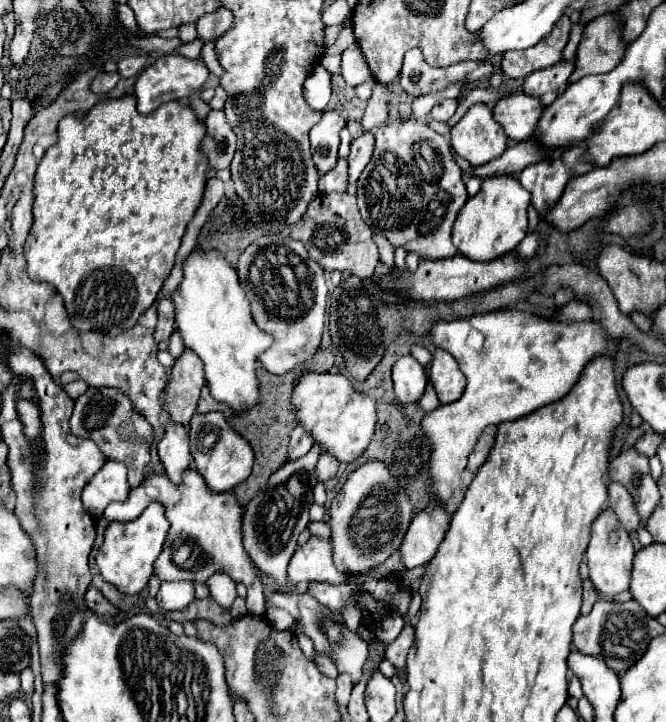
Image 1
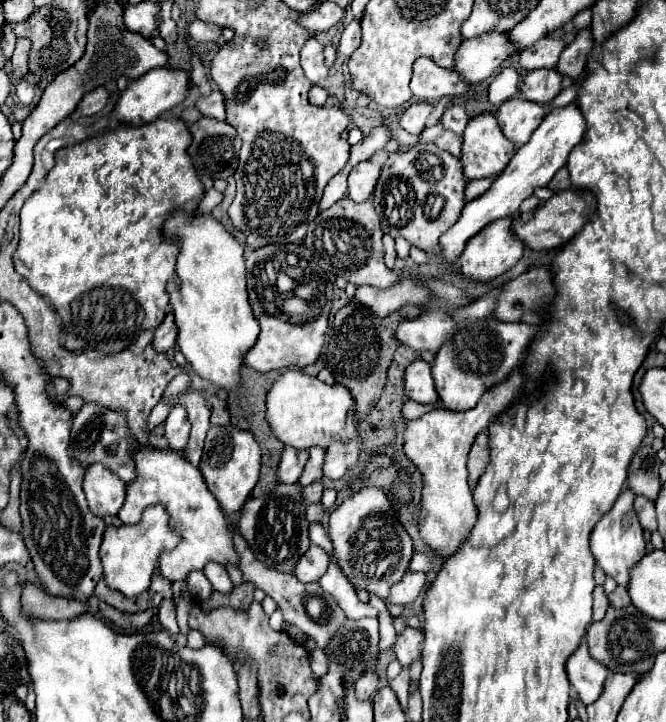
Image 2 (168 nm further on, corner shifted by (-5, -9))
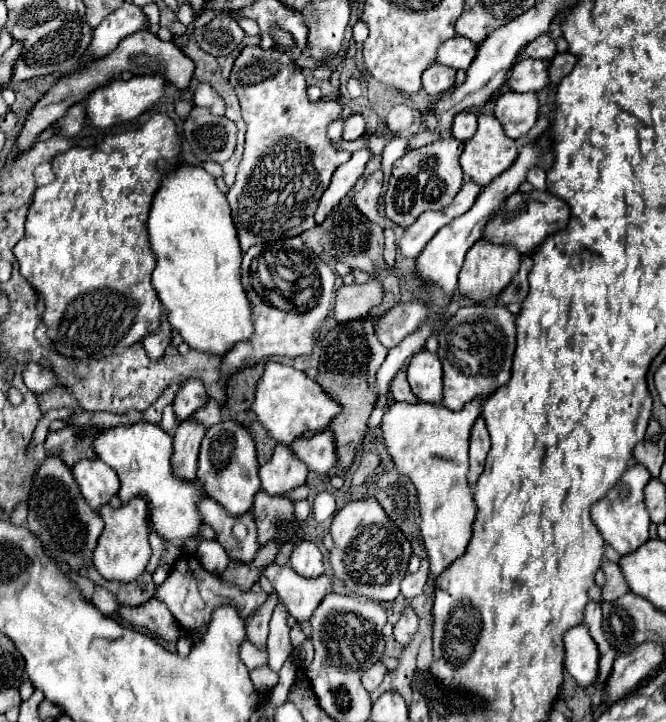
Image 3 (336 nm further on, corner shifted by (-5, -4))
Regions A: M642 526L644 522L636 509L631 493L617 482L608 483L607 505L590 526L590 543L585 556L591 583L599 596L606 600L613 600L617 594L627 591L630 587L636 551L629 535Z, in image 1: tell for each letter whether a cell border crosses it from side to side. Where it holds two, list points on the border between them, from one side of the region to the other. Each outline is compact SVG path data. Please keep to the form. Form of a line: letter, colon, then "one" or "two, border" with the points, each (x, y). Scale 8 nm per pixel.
A: two, border (606, 508), (611, 508), (614, 511), (617, 520), (630, 533)

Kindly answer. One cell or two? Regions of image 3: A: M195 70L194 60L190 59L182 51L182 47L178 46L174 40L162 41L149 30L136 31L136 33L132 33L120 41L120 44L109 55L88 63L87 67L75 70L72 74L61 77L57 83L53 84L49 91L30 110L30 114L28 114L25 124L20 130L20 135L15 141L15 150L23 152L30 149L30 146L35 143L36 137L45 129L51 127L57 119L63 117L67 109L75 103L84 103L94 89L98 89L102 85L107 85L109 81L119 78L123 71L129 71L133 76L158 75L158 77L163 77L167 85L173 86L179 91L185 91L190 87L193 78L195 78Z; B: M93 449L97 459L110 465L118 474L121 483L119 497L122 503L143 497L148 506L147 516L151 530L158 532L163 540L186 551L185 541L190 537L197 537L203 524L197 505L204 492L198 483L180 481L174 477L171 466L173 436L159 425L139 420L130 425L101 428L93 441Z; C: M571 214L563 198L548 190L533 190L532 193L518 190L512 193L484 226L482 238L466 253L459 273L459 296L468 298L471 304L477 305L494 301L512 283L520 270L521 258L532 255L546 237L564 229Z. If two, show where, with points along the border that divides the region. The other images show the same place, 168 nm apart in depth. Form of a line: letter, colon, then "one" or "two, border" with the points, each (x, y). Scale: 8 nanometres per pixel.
A: one
B: one
C: two, border (482, 238), (495, 243), (510, 244), (522, 256)

